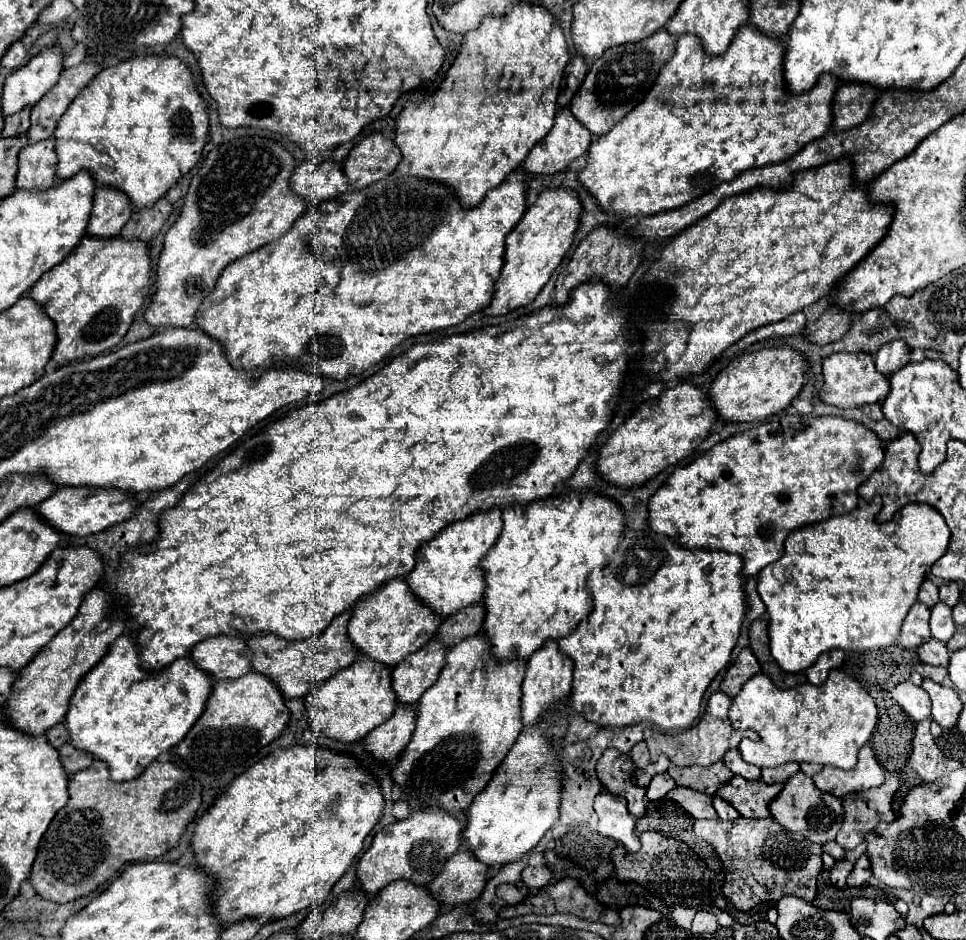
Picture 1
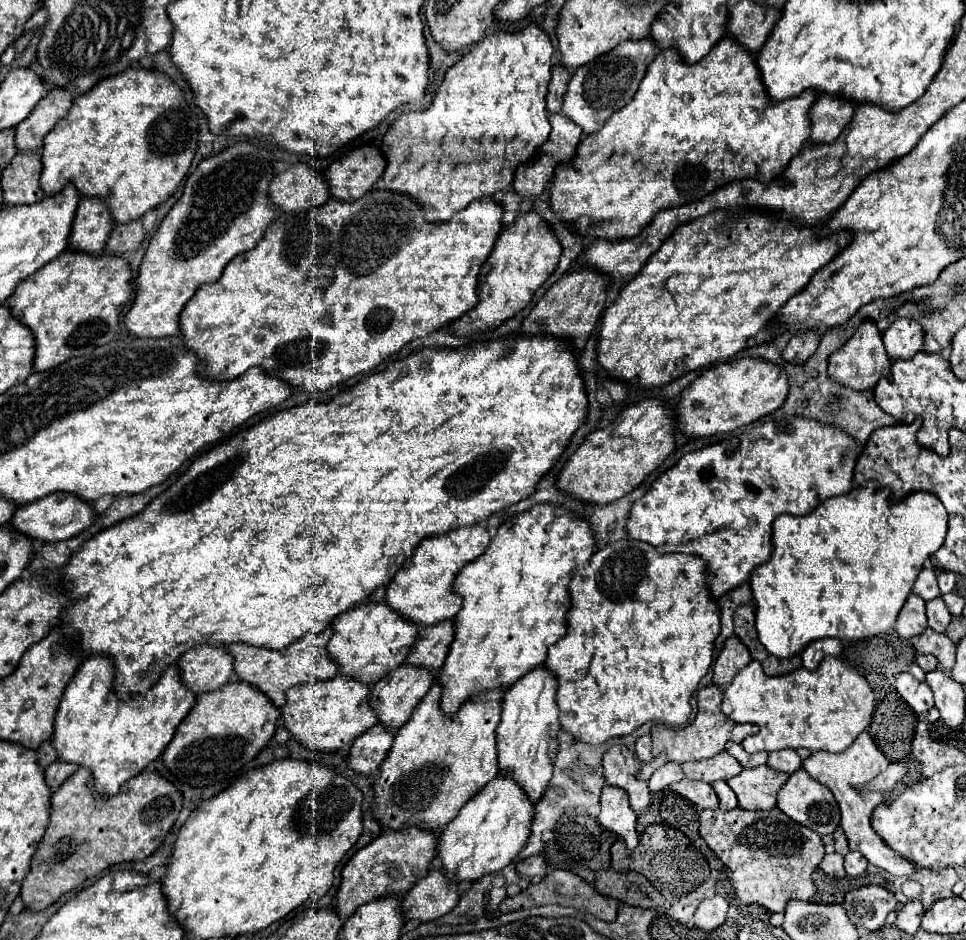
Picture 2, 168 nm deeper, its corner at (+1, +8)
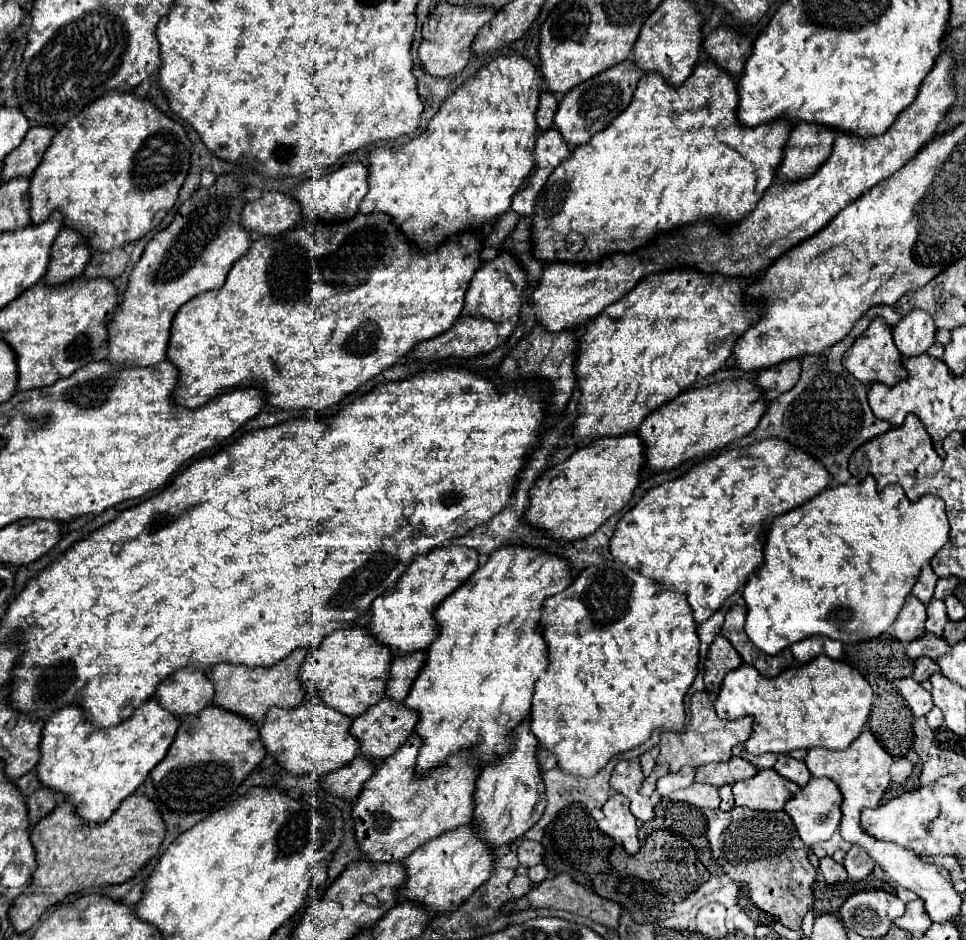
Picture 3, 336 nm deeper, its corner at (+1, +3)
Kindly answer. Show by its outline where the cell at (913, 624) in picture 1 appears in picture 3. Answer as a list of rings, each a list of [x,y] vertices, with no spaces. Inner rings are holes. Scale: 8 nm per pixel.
[[[907,596],[893,624],[893,634],[901,642],[911,642],[925,632],[925,606],[915,596]]]

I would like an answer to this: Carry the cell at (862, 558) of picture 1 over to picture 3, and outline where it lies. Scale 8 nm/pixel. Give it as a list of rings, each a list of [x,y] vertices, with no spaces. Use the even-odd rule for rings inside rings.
[[[873,476],[857,484],[835,484],[819,492],[803,506],[777,516],[769,528],[763,564],[749,576],[743,598],[747,604],[745,632],[749,640],[767,654],[809,638],[813,634],[843,644],[871,640],[889,630],[905,596],[919,578],[921,568],[947,544],[949,522],[939,496],[925,494],[917,502],[907,500],[897,484],[877,492]]]

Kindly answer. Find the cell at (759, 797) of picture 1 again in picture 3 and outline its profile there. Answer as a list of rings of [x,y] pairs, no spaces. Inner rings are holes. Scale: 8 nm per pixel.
[[[761,770],[757,776],[733,784],[735,806],[753,810],[783,810],[785,802],[799,790],[797,784],[779,776],[775,770]]]

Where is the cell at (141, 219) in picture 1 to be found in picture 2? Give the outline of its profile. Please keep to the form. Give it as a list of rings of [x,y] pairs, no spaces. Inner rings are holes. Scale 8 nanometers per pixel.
[[[135,219],[135,223],[117,223],[109,235],[105,245],[105,253],[109,255],[125,255],[139,247],[145,237],[143,219]]]

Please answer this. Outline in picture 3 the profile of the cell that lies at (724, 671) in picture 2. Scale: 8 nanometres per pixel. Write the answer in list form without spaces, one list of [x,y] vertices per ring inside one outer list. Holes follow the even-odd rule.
[[[717,634],[713,644],[709,646],[707,660],[705,660],[705,676],[703,676],[705,690],[711,690],[713,694],[717,694],[725,674],[739,668],[741,664],[743,664],[743,660],[735,652],[735,648],[727,642],[727,638],[723,634]]]

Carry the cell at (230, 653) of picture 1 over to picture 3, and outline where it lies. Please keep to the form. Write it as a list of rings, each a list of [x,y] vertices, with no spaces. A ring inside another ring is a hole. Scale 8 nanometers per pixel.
[[[181,668],[159,684],[155,700],[177,718],[201,712],[211,704],[213,684],[197,668]]]

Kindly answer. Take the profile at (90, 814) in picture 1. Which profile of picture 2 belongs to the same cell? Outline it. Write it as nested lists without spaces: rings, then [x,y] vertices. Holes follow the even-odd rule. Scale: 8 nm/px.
[[[79,767],[67,783],[53,793],[49,827],[21,887],[25,907],[33,911],[41,911],[63,893],[79,889],[109,865],[149,857],[161,845],[183,807],[183,793],[157,771],[141,771],[139,777],[131,777],[115,797],[95,793],[89,787],[91,779],[91,771]]]

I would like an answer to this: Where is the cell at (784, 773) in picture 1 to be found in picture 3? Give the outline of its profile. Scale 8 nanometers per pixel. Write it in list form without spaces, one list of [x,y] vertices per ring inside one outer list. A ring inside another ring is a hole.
[[[779,754],[779,758],[777,758],[777,762],[775,762],[773,768],[775,768],[783,778],[787,778],[787,780],[799,784],[801,788],[811,780],[811,772],[807,770],[805,762],[795,760],[795,758],[787,756],[787,754]]]

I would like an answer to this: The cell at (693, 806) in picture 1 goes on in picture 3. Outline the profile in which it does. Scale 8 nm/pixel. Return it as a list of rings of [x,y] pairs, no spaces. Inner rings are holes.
[[[691,784],[689,788],[685,790],[679,790],[679,792],[673,792],[671,794],[673,800],[679,800],[679,802],[687,802],[691,806],[697,806],[697,808],[719,808],[719,792],[715,786],[711,784]]]

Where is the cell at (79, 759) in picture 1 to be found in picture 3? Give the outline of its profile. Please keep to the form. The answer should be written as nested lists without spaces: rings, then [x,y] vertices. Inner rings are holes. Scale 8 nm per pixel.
[[[39,788],[35,794],[31,794],[25,802],[29,812],[29,824],[35,826],[43,816],[47,816],[57,806],[57,802],[59,802],[57,794],[47,788]]]

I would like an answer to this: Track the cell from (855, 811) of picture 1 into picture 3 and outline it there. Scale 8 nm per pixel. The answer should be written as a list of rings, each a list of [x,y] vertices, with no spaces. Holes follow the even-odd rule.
[[[899,758],[899,760],[895,760],[893,766],[891,766],[893,782],[903,782],[903,780],[907,780],[909,774],[911,774],[911,770],[913,770],[913,762],[911,762],[909,758]]]

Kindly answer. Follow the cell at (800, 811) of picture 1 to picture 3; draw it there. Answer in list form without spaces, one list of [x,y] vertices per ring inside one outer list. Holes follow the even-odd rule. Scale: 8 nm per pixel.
[[[811,778],[809,784],[805,788],[801,788],[799,794],[795,794],[787,804],[785,804],[785,812],[791,816],[801,840],[805,842],[807,848],[811,848],[817,842],[829,840],[833,836],[833,832],[839,828],[841,822],[841,792],[837,788],[837,784],[829,778]]]

